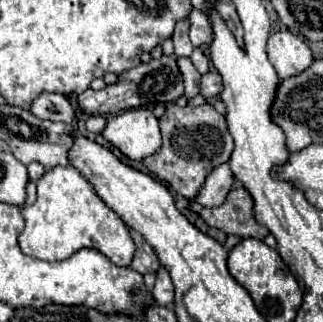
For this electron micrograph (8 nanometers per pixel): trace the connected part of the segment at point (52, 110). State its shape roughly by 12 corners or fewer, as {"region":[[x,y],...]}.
{"region":[[40,93],[30,111],[70,125],[74,109],[60,93]]}

